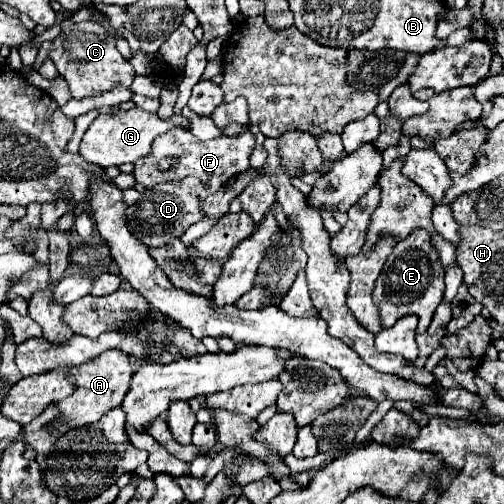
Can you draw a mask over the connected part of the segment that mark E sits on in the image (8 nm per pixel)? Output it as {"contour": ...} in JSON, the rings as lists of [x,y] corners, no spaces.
{"contour":[[[416,229],[406,239],[398,241],[390,257],[376,279],[372,299],[380,309],[382,327],[394,325],[404,315],[418,317],[416,333],[424,333],[432,321],[436,307],[444,297],[444,267],[438,263],[438,253],[430,245],[430,235],[424,229]]]}

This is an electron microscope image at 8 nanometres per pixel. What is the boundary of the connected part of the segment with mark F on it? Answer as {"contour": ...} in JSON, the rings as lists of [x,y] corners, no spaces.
{"contour":[[[174,127],[152,143],[150,155],[146,155],[134,163],[134,177],[146,189],[154,187],[158,183],[164,183],[164,181],[170,183],[170,181],[192,179],[192,187],[202,201],[202,199],[206,199],[206,195],[212,195],[214,191],[224,187],[234,175],[250,169],[250,153],[252,153],[254,145],[256,145],[256,141],[254,141],[254,135],[250,133],[250,129],[242,129],[242,133],[236,137],[218,137],[218,139],[210,139],[210,141],[200,141],[188,129]]]}

